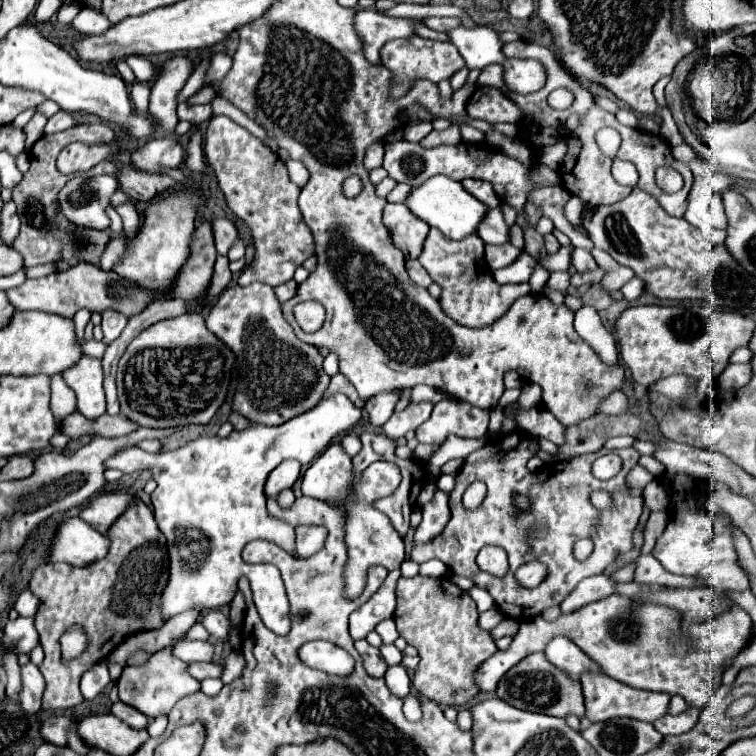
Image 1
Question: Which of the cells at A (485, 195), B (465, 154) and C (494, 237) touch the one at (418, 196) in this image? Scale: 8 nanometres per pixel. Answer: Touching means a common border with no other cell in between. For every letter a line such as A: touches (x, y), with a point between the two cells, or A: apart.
A: touches (473, 195)
B: touches (436, 175)
C: touches (480, 221)

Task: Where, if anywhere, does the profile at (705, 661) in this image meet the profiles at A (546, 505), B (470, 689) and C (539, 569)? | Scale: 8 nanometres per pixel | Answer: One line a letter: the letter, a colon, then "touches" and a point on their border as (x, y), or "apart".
A: touches (530, 619)
B: touches (477, 667)
C: apart

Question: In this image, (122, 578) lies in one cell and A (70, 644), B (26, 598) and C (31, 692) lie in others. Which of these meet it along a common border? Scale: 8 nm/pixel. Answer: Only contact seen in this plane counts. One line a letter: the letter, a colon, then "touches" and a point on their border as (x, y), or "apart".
A: touches (61, 646)
B: touches (35, 596)
C: touches (43, 688)

